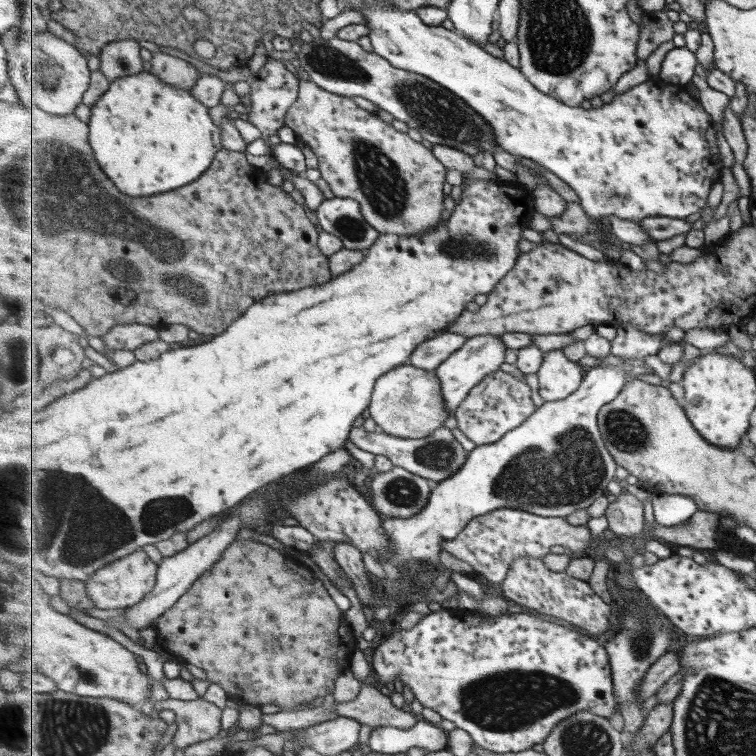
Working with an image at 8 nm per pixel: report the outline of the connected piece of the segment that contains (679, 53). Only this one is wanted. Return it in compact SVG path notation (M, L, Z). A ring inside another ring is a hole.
M674 48L664 56L659 77L667 83L686 85L692 83L698 64L697 55L689 48Z

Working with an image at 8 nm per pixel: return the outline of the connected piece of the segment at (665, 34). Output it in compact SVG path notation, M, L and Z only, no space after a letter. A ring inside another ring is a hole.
M665 10L645 11L641 26L640 42L638 43L637 56L641 62L649 58L661 44L673 40L675 36L675 24L669 20Z

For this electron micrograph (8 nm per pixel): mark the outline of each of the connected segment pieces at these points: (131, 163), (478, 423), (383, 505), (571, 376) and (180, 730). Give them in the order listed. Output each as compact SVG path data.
M150 71L139 72L133 76L117 78L109 90L97 100L96 106L91 110L92 116L89 140L97 162L109 178L113 178L115 186L129 196L155 196L191 185L212 168L217 153L223 149L220 127L213 124L209 116L209 107L204 106L199 98L193 96L192 90L183 90L163 82L157 74Z
M498 370L496 373L489 374L483 382L473 389L468 397L465 397L464 404L457 408L453 414L456 419L457 427L471 440L476 447L483 445L493 445L501 440L508 432L521 426L524 422L537 411L531 388L523 379L518 379L509 374Z
M402 467L377 473L368 480L375 509L388 518L409 519L420 514L427 506L434 490L429 479L412 474Z
M562 349L545 353L545 360L537 373L539 394L544 402L557 402L571 396L585 378L586 368L579 368L563 354Z
M202 697L199 700L167 699L162 706L174 711L176 716L177 728L172 737L175 750L217 738L221 732L222 710Z

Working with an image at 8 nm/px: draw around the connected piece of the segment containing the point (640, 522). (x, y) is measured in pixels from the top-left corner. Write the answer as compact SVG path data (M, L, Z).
M622 491L613 498L613 503L604 515L608 529L622 536L639 534L645 528L645 514L643 514L643 501L635 494Z

